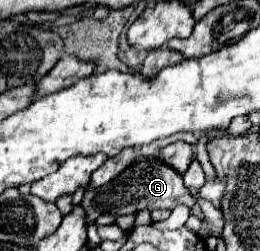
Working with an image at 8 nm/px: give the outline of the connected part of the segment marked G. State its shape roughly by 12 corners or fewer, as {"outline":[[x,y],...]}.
{"outline":[[158,158],[138,160],[80,202],[100,214],[194,206],[182,174]]}

